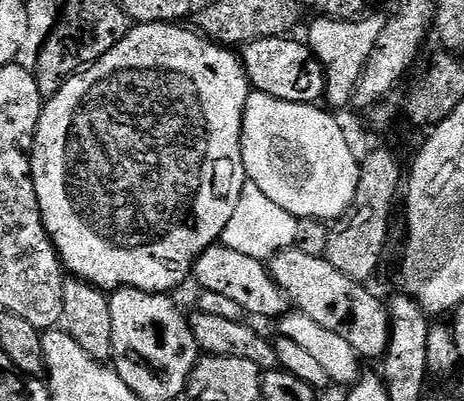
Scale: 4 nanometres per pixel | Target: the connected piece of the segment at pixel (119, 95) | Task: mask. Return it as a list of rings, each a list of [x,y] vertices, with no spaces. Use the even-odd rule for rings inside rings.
[[[176,21],[133,26],[128,35],[122,41],[118,41],[114,49],[110,49],[108,55],[69,77],[62,89],[58,89],[58,93],[45,102],[40,128],[36,131],[39,150],[44,150],[44,179],[42,175],[42,182],[38,187],[44,223],[48,226],[65,268],[73,276],[93,283],[109,293],[117,291],[119,287],[138,287],[143,291],[157,293],[174,292],[179,283],[190,279],[196,260],[204,250],[213,246],[223,236],[226,225],[230,225],[249,182],[249,172],[246,170],[244,110],[248,104],[248,96],[254,88],[248,70],[241,56],[232,52],[235,50],[205,37],[199,30],[187,31],[180,26],[184,25]]]

